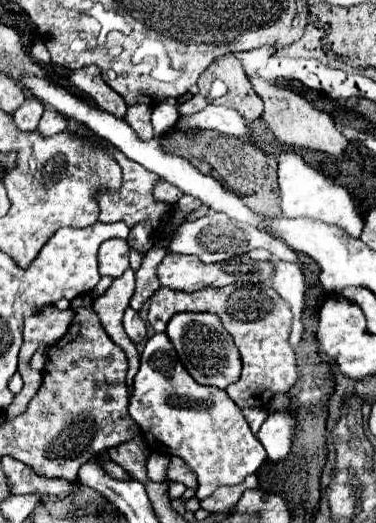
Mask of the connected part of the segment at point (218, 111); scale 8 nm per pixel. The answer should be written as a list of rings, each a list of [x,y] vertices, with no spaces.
[[[208,105],[204,111],[182,117],[178,123],[180,129],[212,129],[224,135],[240,137],[240,139],[250,139],[250,129],[248,123],[240,117],[240,113],[234,113],[228,107],[216,107]]]

